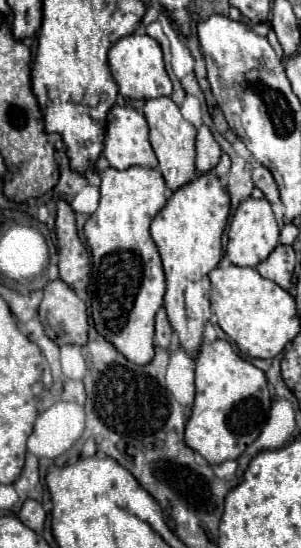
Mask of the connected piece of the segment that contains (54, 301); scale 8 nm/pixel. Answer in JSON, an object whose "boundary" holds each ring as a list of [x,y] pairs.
{"boundary":[[[61,279],[49,281],[45,285],[45,297],[39,307],[39,321],[45,327],[45,333],[57,343],[87,343],[89,317],[85,301],[77,297],[77,293],[63,283]]]}

